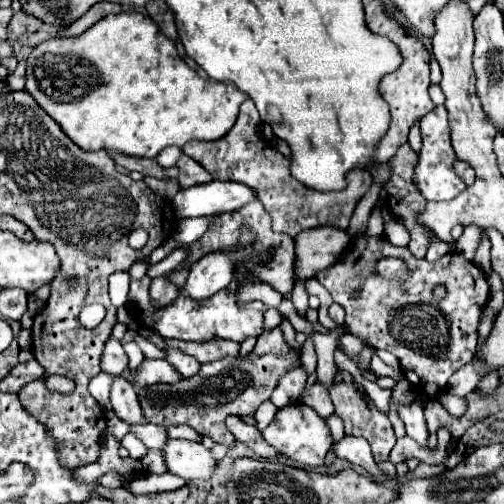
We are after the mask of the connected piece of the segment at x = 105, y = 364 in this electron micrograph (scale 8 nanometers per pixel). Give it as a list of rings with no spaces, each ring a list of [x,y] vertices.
[[[109,337],[101,357],[101,371],[121,375],[125,369],[127,369],[127,355],[123,351],[123,345],[115,337]]]

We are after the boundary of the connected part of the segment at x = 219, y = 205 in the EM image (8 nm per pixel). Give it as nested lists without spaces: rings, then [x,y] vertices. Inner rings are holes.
[[[211,181],[207,185],[197,185],[197,187],[179,191],[173,199],[173,209],[175,209],[175,217],[177,213],[179,217],[201,217],[201,215],[241,209],[243,205],[247,205],[247,201],[253,201],[253,199],[257,197],[251,193],[251,189],[247,189],[247,185],[239,185],[237,181]]]

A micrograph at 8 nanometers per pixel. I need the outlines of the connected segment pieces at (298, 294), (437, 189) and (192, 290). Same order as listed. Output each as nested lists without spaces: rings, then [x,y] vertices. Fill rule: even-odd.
[[[295,283],[295,289],[293,289],[293,305],[295,305],[299,317],[305,317],[307,315],[307,309],[309,309],[309,305],[307,305],[307,293],[305,293],[305,289],[303,289],[301,283]]]
[[[435,107],[431,113],[423,115],[421,123],[421,137],[423,147],[419,151],[419,163],[415,167],[415,183],[419,191],[427,197],[427,201],[449,201],[457,193],[465,189],[465,183],[453,173],[453,161],[457,159],[451,141],[449,141],[449,123],[447,123],[447,111],[445,107]]]
[[[207,253],[207,257],[199,259],[193,265],[185,283],[185,291],[199,301],[225,289],[231,279],[231,257],[227,257],[227,253]]]

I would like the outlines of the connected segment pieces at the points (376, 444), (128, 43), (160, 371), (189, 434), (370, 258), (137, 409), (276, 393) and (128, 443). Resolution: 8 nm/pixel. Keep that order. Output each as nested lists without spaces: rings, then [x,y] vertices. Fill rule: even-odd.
[[[355,381],[353,383],[335,383],[331,389],[329,389],[329,395],[331,395],[331,401],[335,405],[335,413],[345,421],[345,433],[347,435],[353,435],[353,437],[365,437],[371,445],[371,451],[373,451],[373,459],[377,463],[381,461],[387,461],[389,459],[389,453],[395,445],[395,433],[393,433],[393,427],[387,419],[385,413],[381,413],[375,403],[371,401],[371,397],[367,395],[365,387]]]
[[[119,13],[119,15],[107,15],[105,19],[101,19],[99,23],[95,23],[91,29],[87,29],[85,33],[81,33],[79,37],[55,37],[55,39],[47,39],[41,41],[37,47],[33,47],[33,51],[27,57],[27,81],[25,81],[25,91],[31,93],[31,97],[39,103],[41,109],[45,109],[45,113],[63,129],[63,133],[83,151],[117,151],[129,157],[157,157],[161,153],[161,149],[175,145],[175,147],[183,147],[187,141],[191,139],[201,139],[201,141],[215,141],[221,139],[235,123],[237,113],[239,113],[239,105],[247,99],[247,95],[243,91],[239,91],[235,85],[231,83],[215,83],[215,81],[207,81],[203,79],[199,73],[191,71],[189,65],[177,55],[177,49],[173,45],[171,39],[167,39],[163,33],[159,33],[157,25],[143,13]]]
[[[145,359],[141,363],[137,375],[131,375],[129,379],[141,387],[147,387],[147,385],[155,385],[155,383],[179,383],[179,381],[183,381],[183,375],[175,373],[171,363],[165,359],[159,359],[159,361]]]
[[[169,425],[165,427],[165,431],[169,437],[177,437],[177,439],[193,439],[193,441],[201,439],[201,435],[195,433],[189,425]]]
[[[359,237],[357,245],[353,245],[353,251],[347,249],[337,263],[319,271],[317,279],[331,293],[333,301],[339,303],[341,307],[345,307],[345,311],[347,311],[345,323],[347,323],[349,331],[353,335],[363,337],[371,347],[391,351],[399,359],[405,377],[419,391],[423,391],[425,397],[435,397],[437,391],[447,387],[449,377],[459,367],[463,367],[467,361],[471,361],[471,357],[475,353],[475,343],[477,343],[479,315],[481,315],[483,305],[487,303],[489,285],[485,281],[485,273],[475,263],[471,263],[463,255],[459,255],[457,251],[449,251],[439,261],[429,263],[427,259],[417,259],[415,255],[411,255],[411,251],[407,247],[395,247],[395,245],[387,243],[383,237],[369,237],[369,239]],[[381,257],[401,259],[409,267],[409,279],[397,281],[397,279],[385,279],[383,275],[379,275],[375,267]],[[439,283],[445,285],[449,293],[445,299],[435,299],[435,303],[433,303],[431,291]]]
[[[125,375],[123,377],[113,377],[111,403],[113,403],[113,411],[117,413],[117,417],[125,419],[127,423],[145,423],[135,387]]]
[[[290,372],[287,373],[287,375],[283,375],[283,377],[277,381],[277,385],[275,385],[273,393],[271,393],[271,401],[273,401],[273,405],[277,405],[277,407],[281,409],[283,405],[289,405],[289,403],[297,401],[299,395],[301,395],[303,389],[305,389],[307,379],[307,374],[294,375]]]
[[[125,435],[123,441],[121,441],[121,445],[129,451],[129,455],[131,455],[133,459],[141,459],[141,457],[147,453],[147,447],[145,447],[135,435]]]

